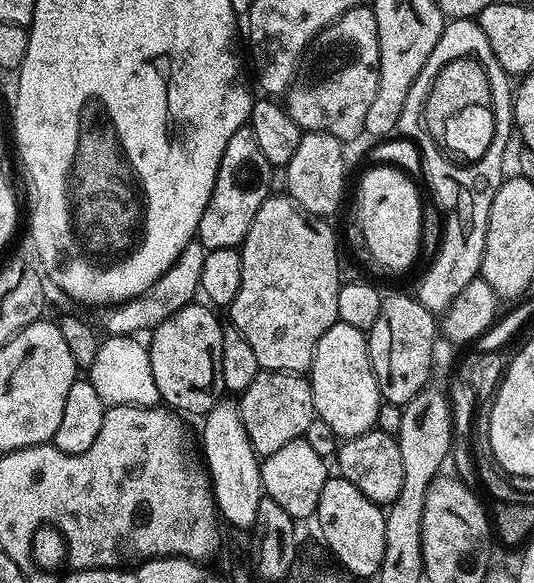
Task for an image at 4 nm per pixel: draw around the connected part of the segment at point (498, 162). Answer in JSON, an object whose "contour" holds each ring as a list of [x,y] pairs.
{"contour":[[[454,18],[444,23],[442,36],[438,36],[438,44],[434,44],[434,52],[430,52],[430,60],[418,72],[410,92],[406,96],[407,106],[412,106],[412,110],[421,113],[424,102],[431,91],[433,79],[436,79],[444,65],[450,64],[451,61],[459,58],[472,58],[485,69],[486,76],[489,78],[490,96],[492,97],[492,112],[495,126],[493,128],[493,139],[490,140],[490,146],[480,159],[461,164],[451,160],[443,151],[437,147],[432,150],[432,145],[436,142],[430,135],[426,138],[419,138],[415,141],[417,150],[420,154],[428,154],[428,173],[422,176],[423,181],[432,189],[432,194],[436,197],[435,205],[442,215],[442,233],[440,236],[440,250],[436,253],[435,258],[427,263],[428,271],[420,278],[420,287],[414,290],[415,297],[420,299],[420,303],[434,315],[440,316],[447,311],[454,296],[466,288],[466,284],[473,282],[478,277],[482,256],[484,255],[484,245],[486,244],[486,224],[490,220],[490,204],[494,200],[494,192],[504,183],[506,171],[504,171],[504,149],[508,146],[512,134],[514,138],[514,86],[510,81],[510,75],[498,64],[494,52],[490,52],[490,40],[486,40],[486,32],[482,32],[479,21],[471,18]]]}

